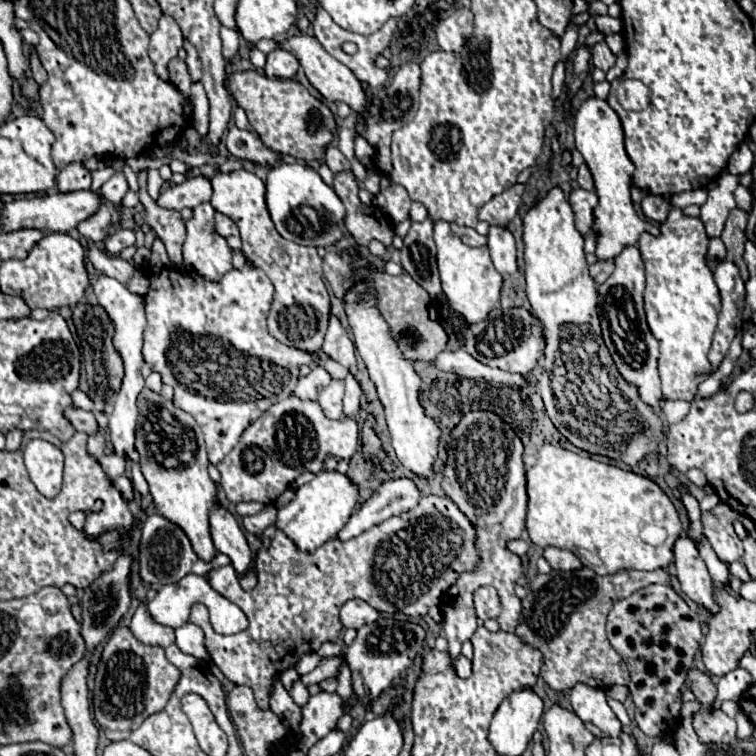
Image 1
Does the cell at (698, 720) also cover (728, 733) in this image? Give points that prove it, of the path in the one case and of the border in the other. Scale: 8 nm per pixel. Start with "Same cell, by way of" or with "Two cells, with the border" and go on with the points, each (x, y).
Same cell, by way of (707, 718), (731, 729)

